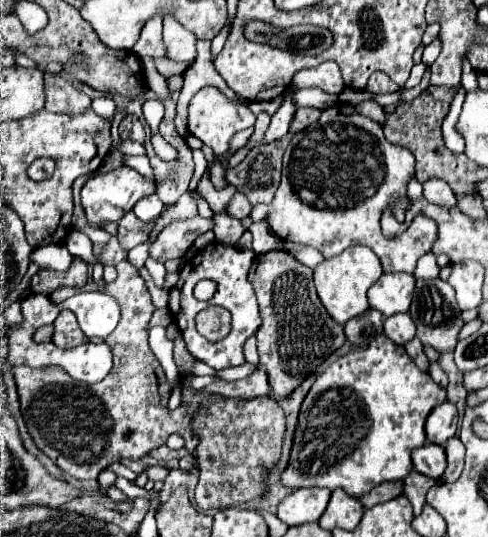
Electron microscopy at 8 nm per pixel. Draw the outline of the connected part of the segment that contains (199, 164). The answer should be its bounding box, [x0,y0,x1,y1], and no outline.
[189,149,207,189]

